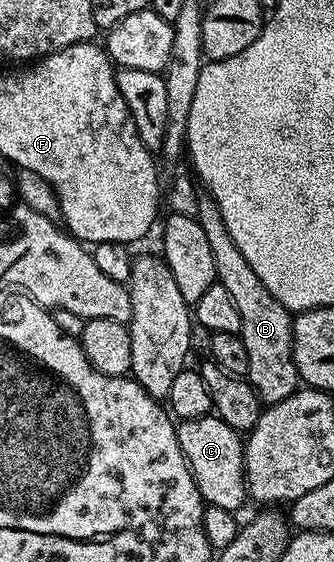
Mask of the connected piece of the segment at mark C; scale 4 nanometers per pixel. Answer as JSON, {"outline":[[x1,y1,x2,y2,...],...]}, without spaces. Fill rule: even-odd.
{"outline":[[212,413,200,419,184,419,178,424,179,444,187,458,193,481,201,493,204,504,217,509,240,510,243,502,248,502,247,474,243,460,244,440,240,432,234,431,218,415]]}

